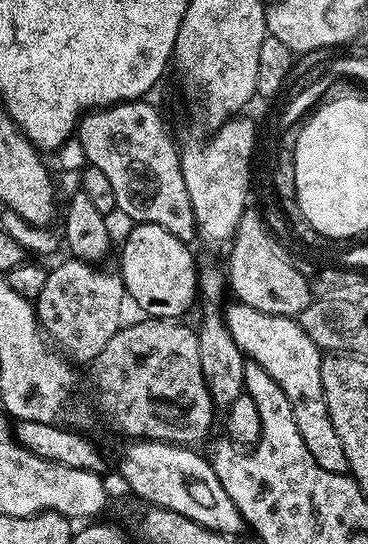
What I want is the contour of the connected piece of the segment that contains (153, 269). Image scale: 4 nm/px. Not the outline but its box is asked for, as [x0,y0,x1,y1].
[122,223,199,319]

